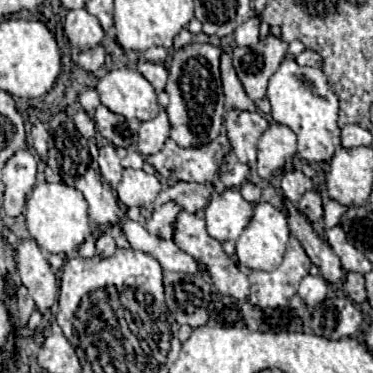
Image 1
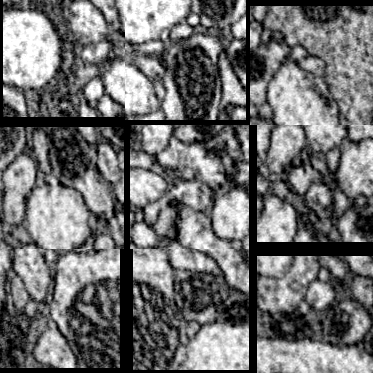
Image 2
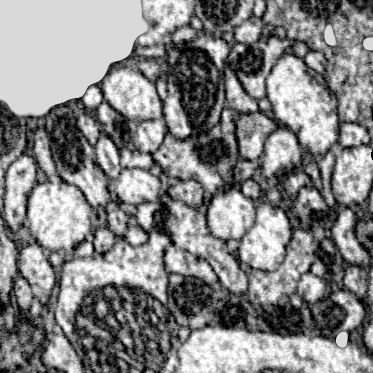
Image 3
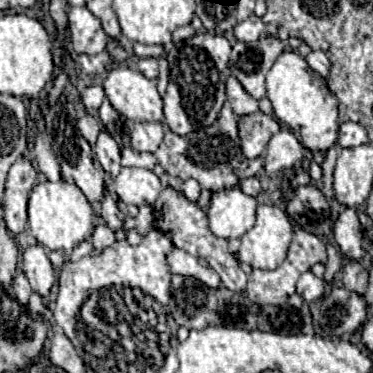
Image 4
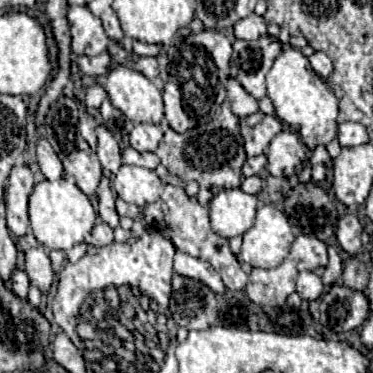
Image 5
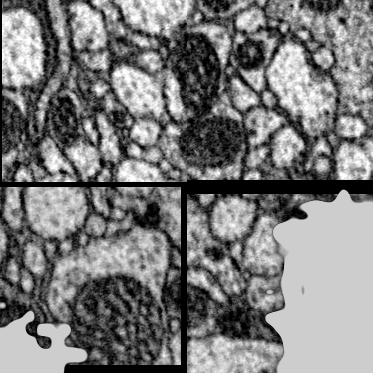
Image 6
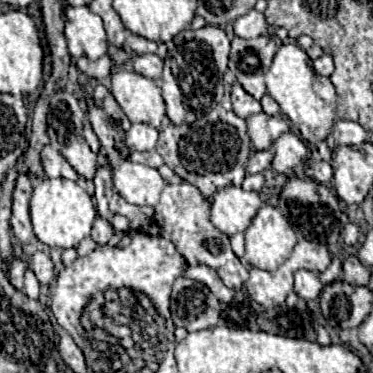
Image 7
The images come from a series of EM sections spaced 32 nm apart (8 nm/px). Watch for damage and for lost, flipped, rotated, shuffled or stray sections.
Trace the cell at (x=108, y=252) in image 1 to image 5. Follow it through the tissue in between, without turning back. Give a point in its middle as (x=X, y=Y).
(x=103, y=234)

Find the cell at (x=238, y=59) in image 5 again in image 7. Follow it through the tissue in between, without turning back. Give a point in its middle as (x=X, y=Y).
(x=250, y=59)

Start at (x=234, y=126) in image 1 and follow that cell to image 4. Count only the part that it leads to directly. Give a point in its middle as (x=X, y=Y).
(x=255, y=129)

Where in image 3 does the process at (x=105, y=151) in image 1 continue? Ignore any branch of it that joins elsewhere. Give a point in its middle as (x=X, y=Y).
(x=108, y=156)

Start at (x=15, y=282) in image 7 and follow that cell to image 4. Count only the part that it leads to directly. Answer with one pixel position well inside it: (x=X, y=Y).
(x=22, y=290)

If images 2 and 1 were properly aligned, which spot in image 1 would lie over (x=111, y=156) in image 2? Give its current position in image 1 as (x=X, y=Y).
(x=111, y=154)

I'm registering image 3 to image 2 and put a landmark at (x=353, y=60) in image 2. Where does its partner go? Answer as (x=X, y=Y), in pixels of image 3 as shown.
(x=352, y=55)

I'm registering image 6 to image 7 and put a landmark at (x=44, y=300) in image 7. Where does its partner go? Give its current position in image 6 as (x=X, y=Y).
(x=38, y=292)

